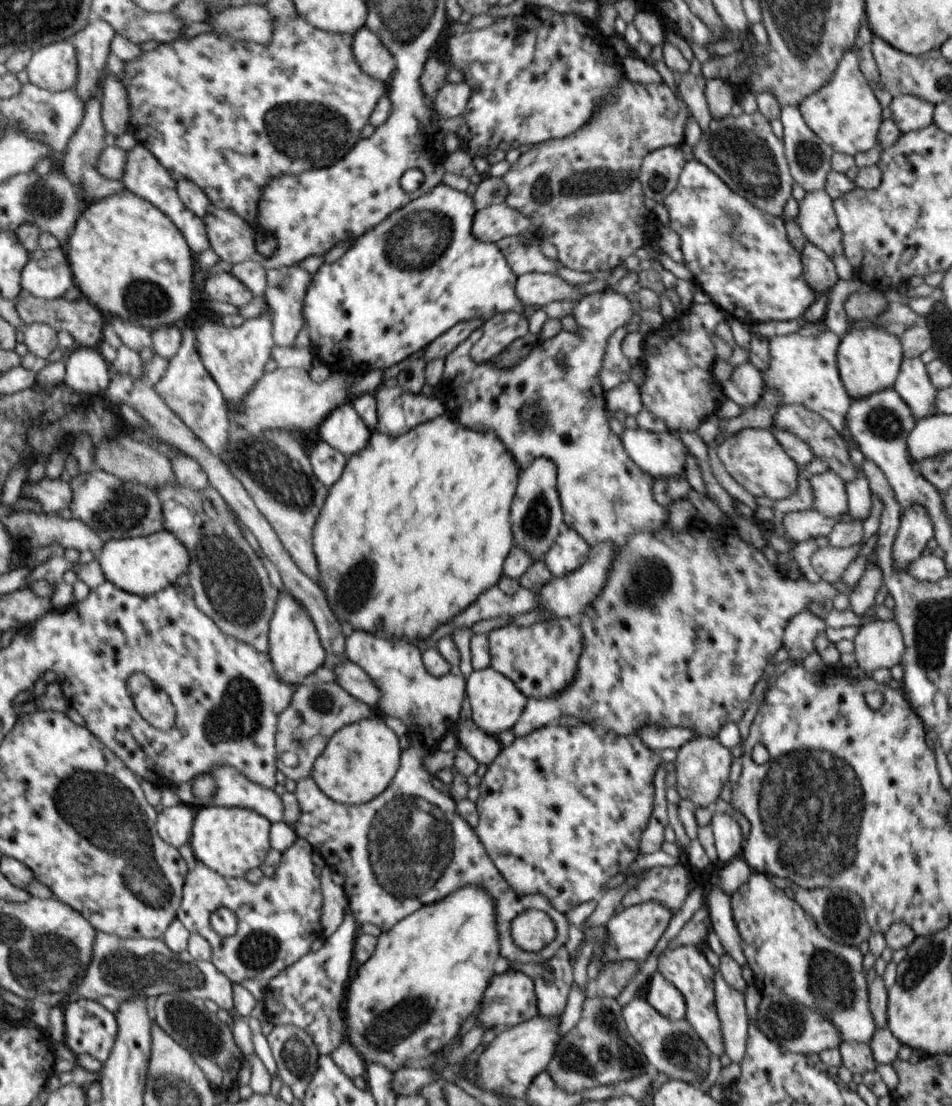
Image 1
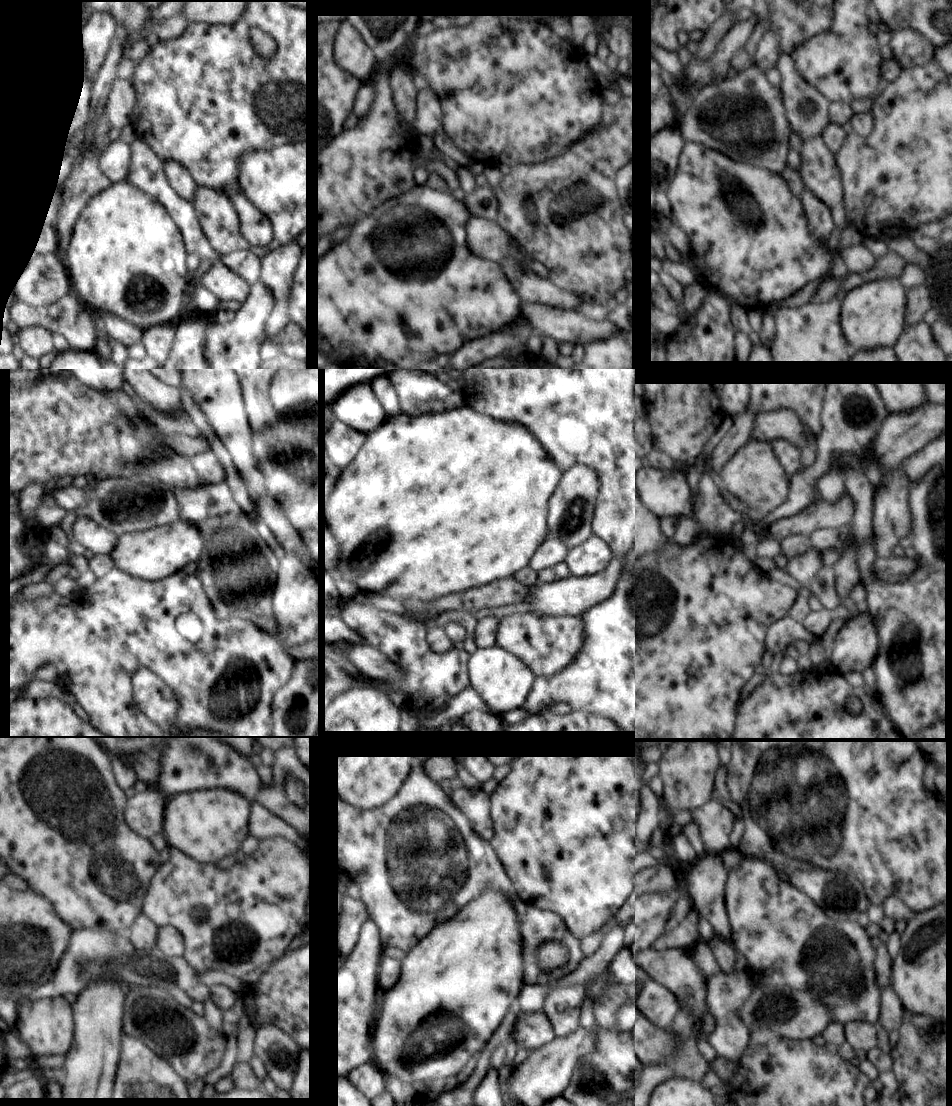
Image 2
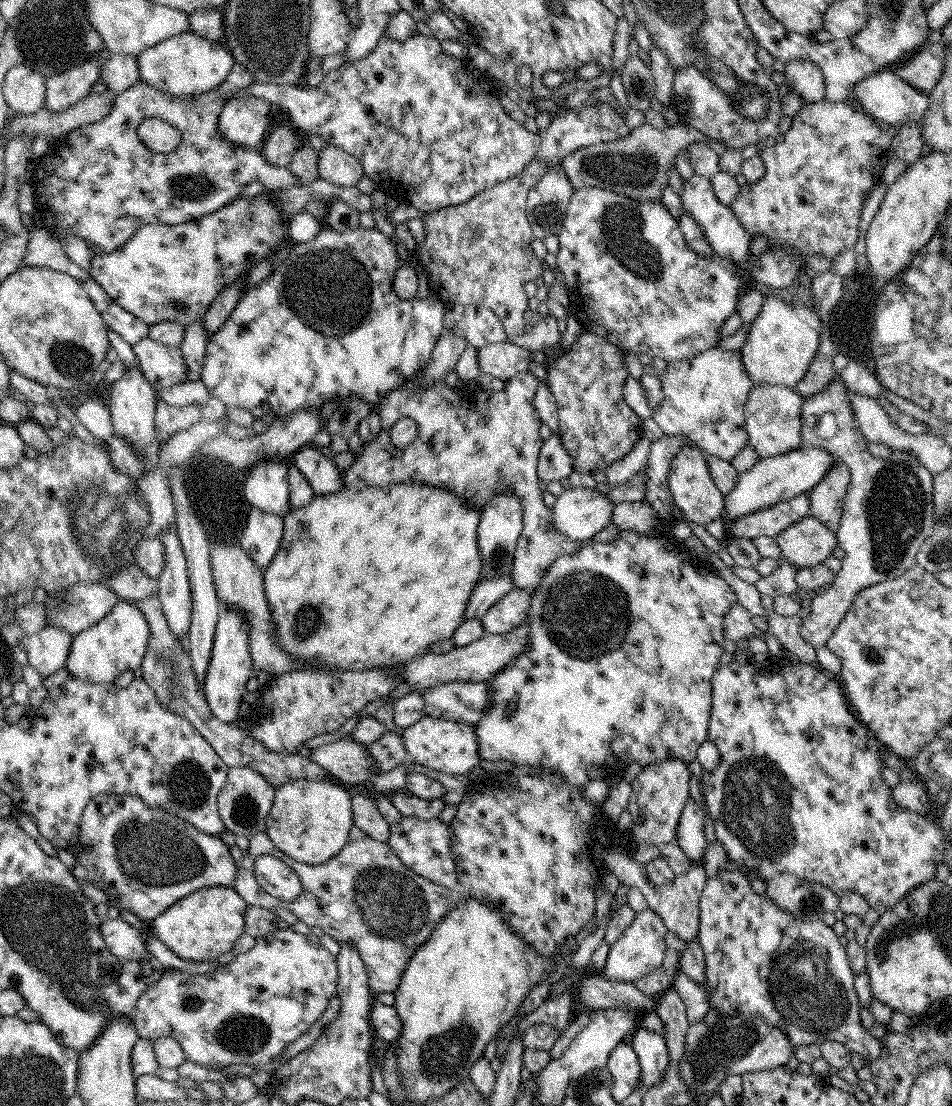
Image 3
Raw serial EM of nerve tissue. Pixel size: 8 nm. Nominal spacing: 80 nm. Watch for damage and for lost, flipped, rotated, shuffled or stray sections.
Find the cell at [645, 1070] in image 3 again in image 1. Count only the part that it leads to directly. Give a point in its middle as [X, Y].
[665, 999]

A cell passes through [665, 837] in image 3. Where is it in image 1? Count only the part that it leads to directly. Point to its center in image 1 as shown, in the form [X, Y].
[703, 765]

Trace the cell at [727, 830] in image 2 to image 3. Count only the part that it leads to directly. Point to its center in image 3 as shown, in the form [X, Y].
[691, 833]

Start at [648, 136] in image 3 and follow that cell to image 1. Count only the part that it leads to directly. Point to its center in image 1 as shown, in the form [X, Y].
[744, 153]

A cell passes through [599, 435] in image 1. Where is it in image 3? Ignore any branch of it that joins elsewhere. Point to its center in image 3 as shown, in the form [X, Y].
[494, 451]

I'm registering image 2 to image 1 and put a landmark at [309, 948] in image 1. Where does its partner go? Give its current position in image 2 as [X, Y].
[296, 943]

